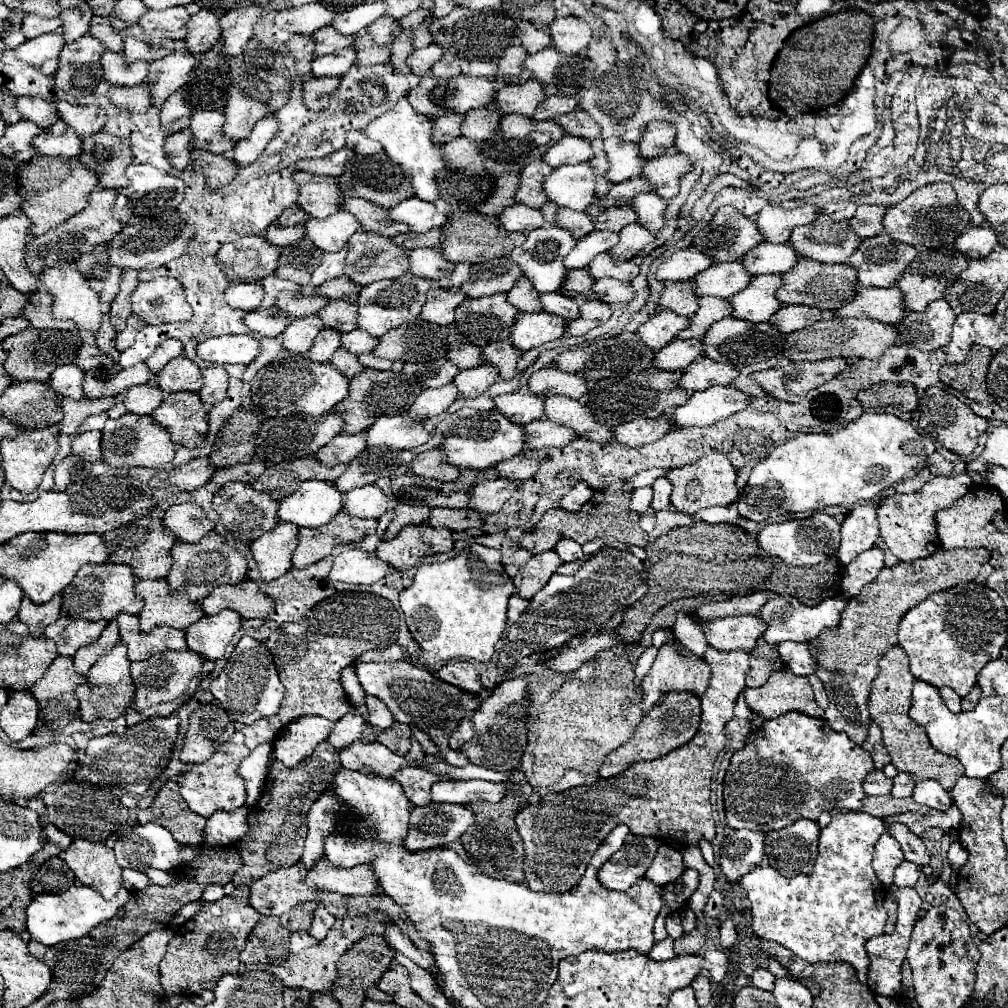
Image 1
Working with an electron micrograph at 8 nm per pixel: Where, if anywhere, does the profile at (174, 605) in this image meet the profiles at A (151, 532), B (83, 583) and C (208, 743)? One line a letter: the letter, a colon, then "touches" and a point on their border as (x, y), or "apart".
A: touches (151, 579)
B: touches (140, 596)
C: apart

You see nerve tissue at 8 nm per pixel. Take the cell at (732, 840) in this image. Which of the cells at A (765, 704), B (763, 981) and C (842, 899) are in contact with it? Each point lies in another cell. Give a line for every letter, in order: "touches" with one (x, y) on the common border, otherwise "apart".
A: apart
B: apart
C: touches (750, 871)

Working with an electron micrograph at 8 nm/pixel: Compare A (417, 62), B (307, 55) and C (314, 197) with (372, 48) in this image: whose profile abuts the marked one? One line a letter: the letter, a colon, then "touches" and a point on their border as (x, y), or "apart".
A: apart
B: apart
C: apart

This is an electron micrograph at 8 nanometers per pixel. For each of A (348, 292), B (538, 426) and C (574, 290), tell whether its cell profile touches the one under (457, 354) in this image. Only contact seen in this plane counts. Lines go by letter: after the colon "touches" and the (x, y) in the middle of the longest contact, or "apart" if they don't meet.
A: apart
B: apart
C: apart

